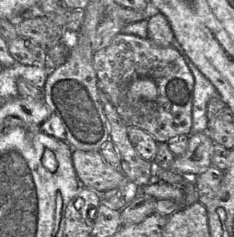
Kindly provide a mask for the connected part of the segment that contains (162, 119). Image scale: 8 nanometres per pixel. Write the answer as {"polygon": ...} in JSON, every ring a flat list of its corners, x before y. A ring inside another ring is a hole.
{"polygon":[[119,33,107,47,93,53,93,66,99,81,99,88,107,95,108,100,128,127,146,131,158,143,169,143,180,135,191,135,194,77,184,58,173,46,161,47,149,38],[142,77,151,78,157,84,158,96,155,100,134,100,128,97,129,85]]}

